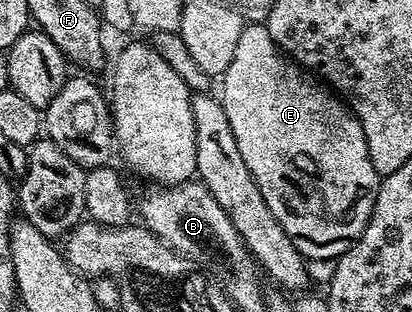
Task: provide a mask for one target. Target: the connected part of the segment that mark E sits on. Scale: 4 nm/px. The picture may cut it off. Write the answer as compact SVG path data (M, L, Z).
M259 23L259 25L244 24L241 39L237 39L237 51L233 51L233 63L229 63L229 67L223 73L221 84L223 84L223 93L221 92L223 110L226 117L229 118L229 127L233 127L233 139L237 139L241 159L245 159L245 167L249 167L265 203L269 203L269 211L273 211L277 223L281 223L285 235L289 235L289 239L293 239L293 243L304 258L329 260L342 257L346 249L351 248L356 239L365 231L365 227L369 223L369 215L375 206L381 180L381 174L373 167L373 159L369 159L369 147L365 139L365 131L361 127L361 123L355 118L355 114L330 88L324 87L318 80L308 76L278 45L275 45L266 24L263 23Z

